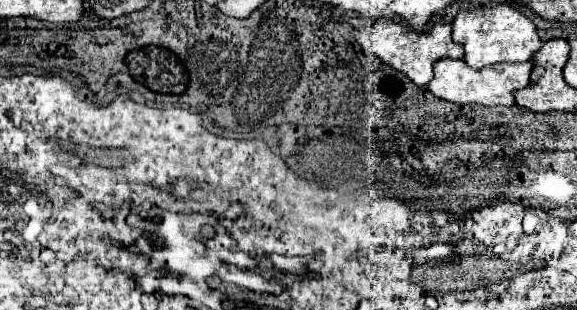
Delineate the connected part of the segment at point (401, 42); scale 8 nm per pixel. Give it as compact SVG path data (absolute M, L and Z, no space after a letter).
M379 20L371 32L369 50L373 54L377 54L393 70L403 72L419 88L425 88L429 84L429 80L433 78L433 64L435 62L439 62L443 58L463 60L463 46L459 46L451 40L451 26L449 24L435 24L433 32L415 32L409 26L397 24L393 20Z

